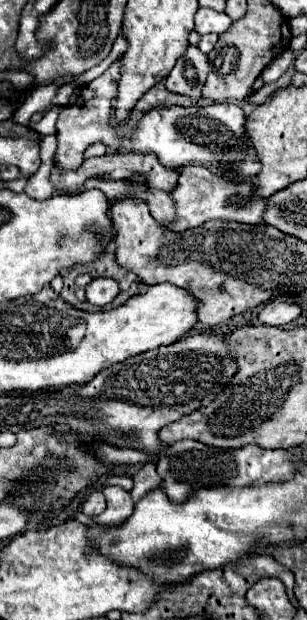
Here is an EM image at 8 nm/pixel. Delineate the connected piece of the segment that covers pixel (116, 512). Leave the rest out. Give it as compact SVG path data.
M105 486L103 488L107 508L99 516L85 516L77 514L77 520L83 524L99 524L99 526L119 526L133 514L133 500L127 490L119 486Z

